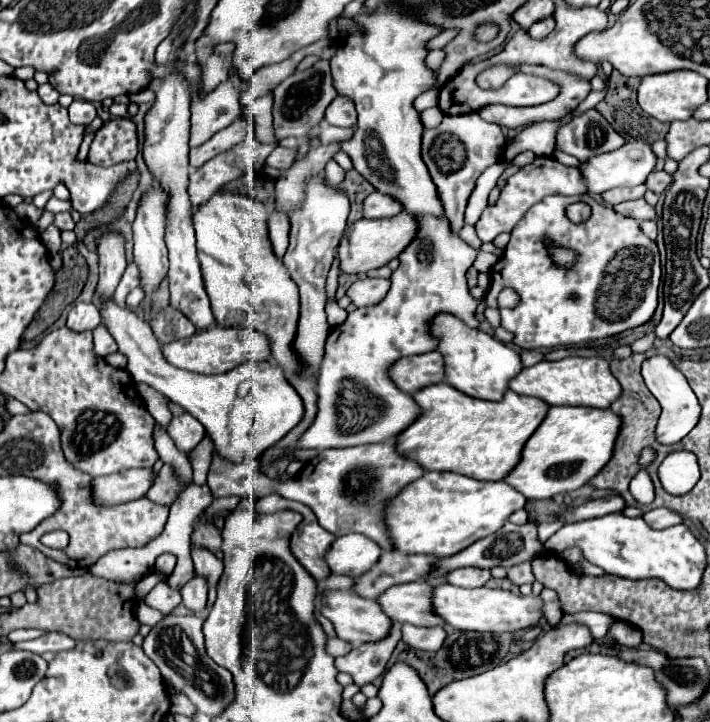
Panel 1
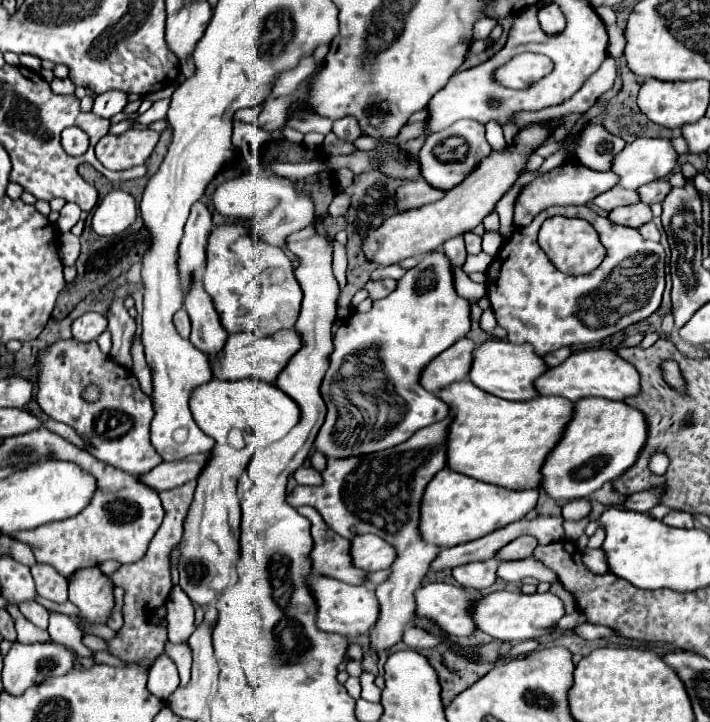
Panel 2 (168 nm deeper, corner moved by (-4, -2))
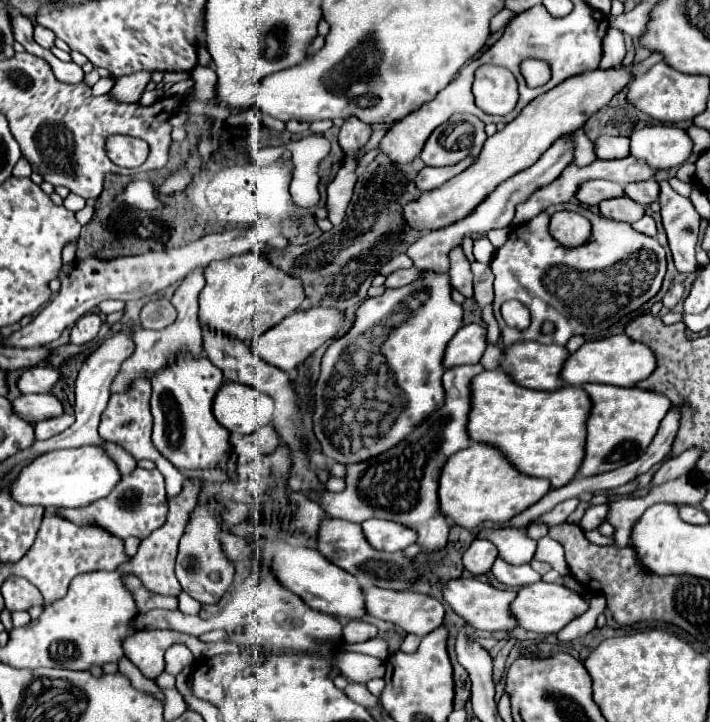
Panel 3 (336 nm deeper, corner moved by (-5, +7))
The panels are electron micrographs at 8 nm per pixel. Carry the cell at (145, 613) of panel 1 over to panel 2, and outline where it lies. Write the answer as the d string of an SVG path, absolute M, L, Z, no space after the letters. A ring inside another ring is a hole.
M174 586L168 600L166 600L166 608L168 608L168 640L170 642L186 642L188 636L194 632L194 608L190 598L186 596L186 592L180 586Z

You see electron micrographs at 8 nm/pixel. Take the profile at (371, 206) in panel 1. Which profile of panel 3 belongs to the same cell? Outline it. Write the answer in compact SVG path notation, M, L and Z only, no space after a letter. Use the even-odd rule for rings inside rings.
M467 157L461 163L449 165L449 167L425 167L419 175L417 175L417 187L421 191L431 191L441 187L445 181L453 179L455 175L459 175L461 171L465 171L469 165L473 165L475 157Z

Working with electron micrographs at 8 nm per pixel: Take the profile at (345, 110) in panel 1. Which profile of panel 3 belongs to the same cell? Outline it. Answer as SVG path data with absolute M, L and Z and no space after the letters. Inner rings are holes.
M355 117L345 119L341 133L339 133L339 145L341 145L341 151L345 153L345 157L355 157L359 161L359 157L361 157L359 151L365 147L371 133L373 133L371 125L357 121Z

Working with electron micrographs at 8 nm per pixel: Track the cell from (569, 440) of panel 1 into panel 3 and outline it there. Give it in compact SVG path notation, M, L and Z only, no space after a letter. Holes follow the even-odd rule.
M587 383L583 385L583 389L589 393L593 409L587 421L587 447L579 475L599 475L635 461L653 441L659 423L671 405L665 395L637 387L625 389L615 385Z

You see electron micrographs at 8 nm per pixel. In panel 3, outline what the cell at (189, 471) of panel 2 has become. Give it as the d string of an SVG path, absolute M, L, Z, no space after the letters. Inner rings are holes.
M265 425L257 433L251 433L251 435L233 433L231 435L231 445L233 445L233 453L237 455L239 463L245 465L245 463L253 461L261 453L275 451L281 445L281 439L279 439L279 435L277 435L277 431L273 427Z

